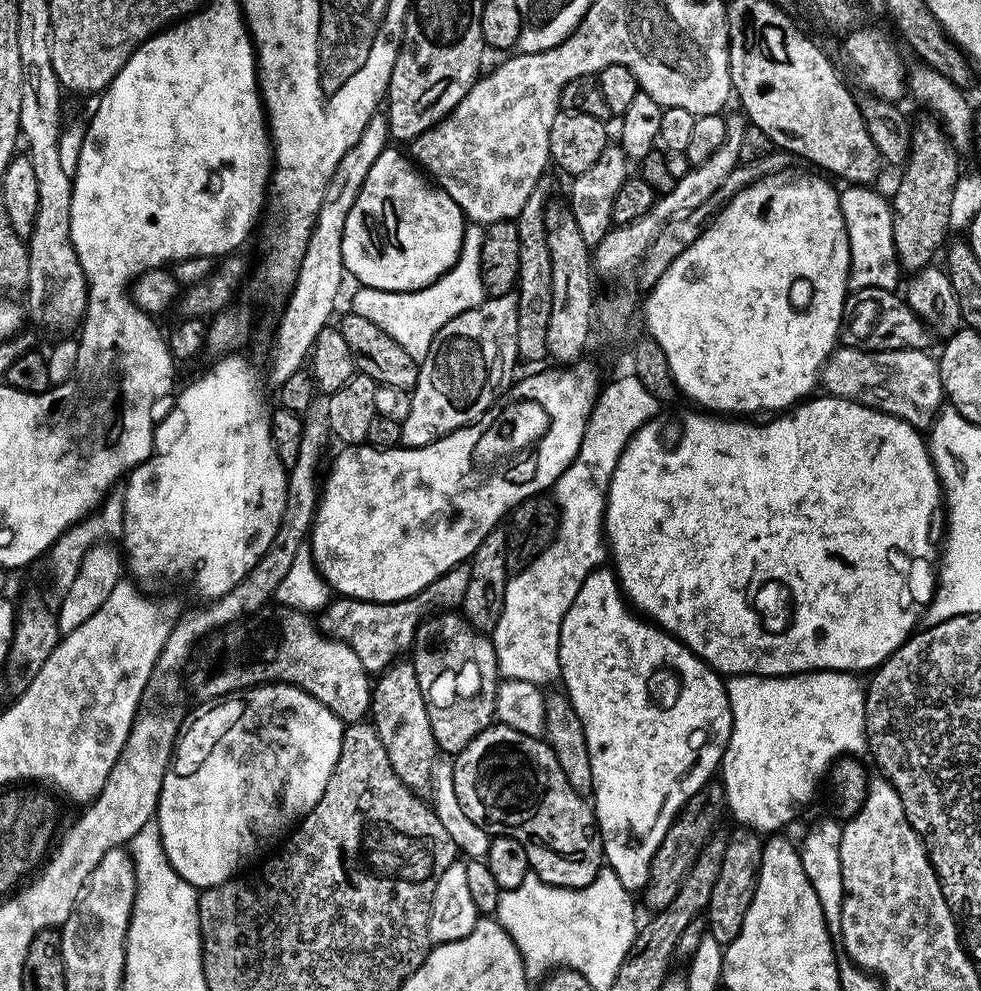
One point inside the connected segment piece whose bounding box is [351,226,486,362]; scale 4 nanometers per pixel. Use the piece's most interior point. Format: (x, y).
(413, 319)

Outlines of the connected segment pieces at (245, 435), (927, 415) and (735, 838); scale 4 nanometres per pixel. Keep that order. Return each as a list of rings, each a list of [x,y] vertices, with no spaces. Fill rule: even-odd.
[[[229,354],[217,359],[209,372],[201,374],[197,380],[192,380],[180,393],[175,393],[176,401],[172,409],[164,416],[164,421],[157,423],[154,428],[154,440],[158,445],[158,454],[153,454],[144,460],[137,468],[132,469],[126,477],[124,493],[124,527],[122,537],[122,552],[126,557],[126,568],[133,572],[131,575],[140,580],[172,580],[175,576],[192,576],[192,584],[204,595],[205,601],[216,600],[226,590],[234,590],[250,570],[264,557],[270,542],[274,542],[274,534],[280,529],[282,514],[286,510],[288,497],[288,474],[283,463],[278,458],[272,442],[272,421],[270,408],[264,405],[264,392],[260,389],[262,376],[255,372],[240,354]]]
[[[847,346],[837,347],[836,351],[831,352],[828,355],[828,361],[824,363],[824,368],[820,372],[820,384],[822,385],[823,391],[829,396],[841,396],[847,400],[853,400],[859,404],[865,404],[871,408],[878,409],[879,412],[885,412],[890,414],[894,418],[899,420],[905,420],[907,424],[917,430],[928,430],[931,429],[932,421],[936,419],[937,412],[940,411],[942,405],[945,403],[946,397],[942,390],[942,382],[940,381],[940,366],[935,359],[932,360],[928,357],[927,351],[919,352],[918,350],[890,350],[889,352],[866,352],[862,348],[849,348]]]
[[[736,830],[736,833],[728,836],[726,858],[722,858],[722,874],[718,874],[718,882],[714,882],[706,913],[706,932],[714,938],[714,942],[726,946],[738,938],[738,930],[742,930],[742,918],[746,918],[746,910],[750,910],[750,902],[754,898],[763,849],[764,840],[751,830]]]

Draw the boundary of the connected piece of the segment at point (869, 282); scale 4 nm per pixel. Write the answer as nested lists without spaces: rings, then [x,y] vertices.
[[[853,184],[839,189],[840,205],[846,222],[846,234],[850,242],[850,266],[848,287],[892,288],[892,267],[897,267],[896,249],[892,246],[892,206],[887,195],[883,196],[872,186]]]

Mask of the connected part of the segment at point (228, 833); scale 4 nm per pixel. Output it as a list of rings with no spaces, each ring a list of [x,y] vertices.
[[[265,682],[209,704],[212,704],[209,708],[198,709],[196,717],[193,720],[191,717],[187,721],[186,727],[181,731],[176,741],[172,763],[168,765],[168,773],[164,776],[160,791],[160,804],[156,807],[154,817],[156,824],[160,827],[162,846],[166,850],[166,858],[170,858],[170,866],[174,866],[174,870],[179,876],[186,882],[190,882],[197,890],[213,888],[222,882],[233,879],[243,869],[240,867],[247,860],[252,860],[255,856],[260,855],[263,857],[269,850],[275,849],[278,841],[287,837],[290,829],[299,825],[310,810],[314,810],[314,806],[320,801],[326,790],[326,782],[330,782],[330,774],[334,774],[334,766],[338,762],[338,754],[342,750],[342,734],[346,727],[344,721],[339,720],[326,706],[322,706],[322,702],[318,702],[318,698],[306,694],[294,684]]]

